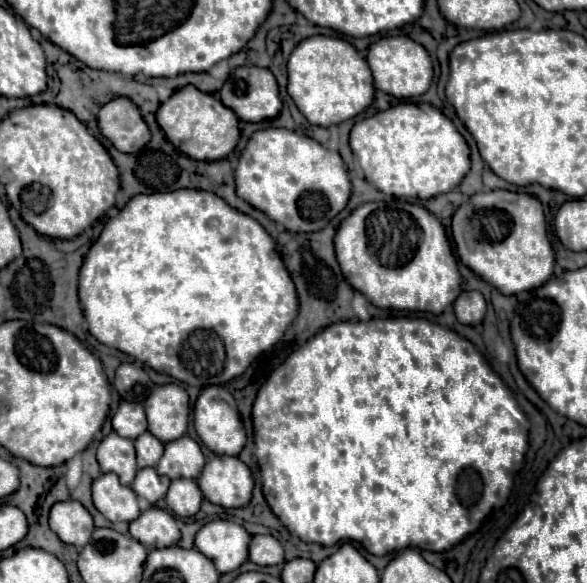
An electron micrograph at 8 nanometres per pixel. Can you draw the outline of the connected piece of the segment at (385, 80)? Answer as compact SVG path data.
M388 36L388 38L374 42L368 48L366 62L372 70L374 86L378 90L394 96L394 98L422 96L430 88L430 82L432 82L432 76L434 76L432 60L430 60L428 52L424 50L424 46L416 44L408 36Z

